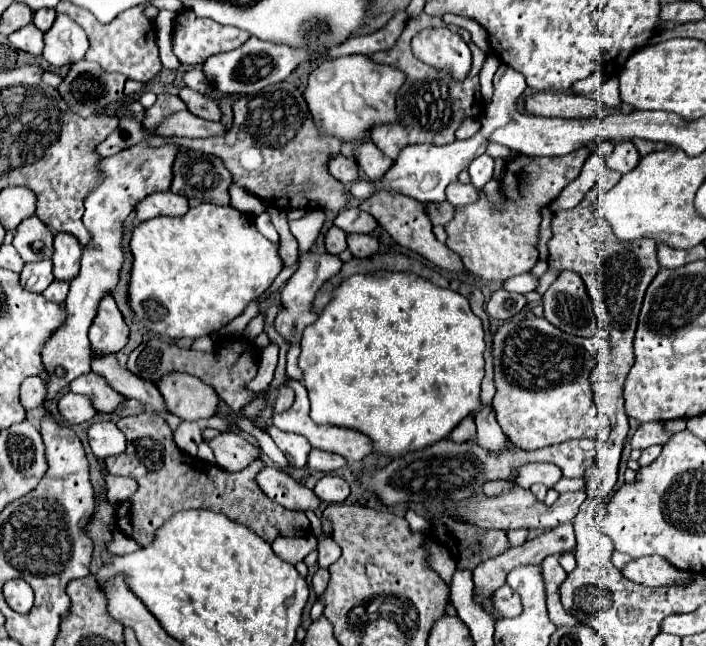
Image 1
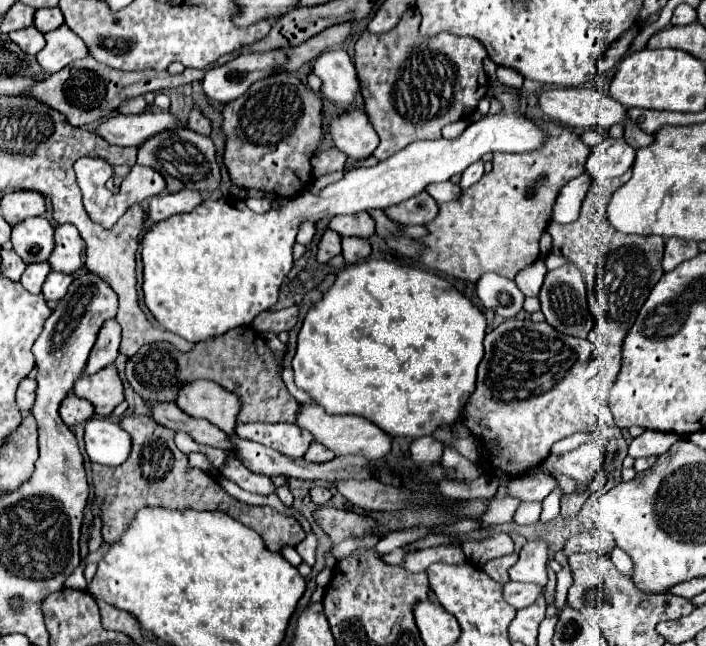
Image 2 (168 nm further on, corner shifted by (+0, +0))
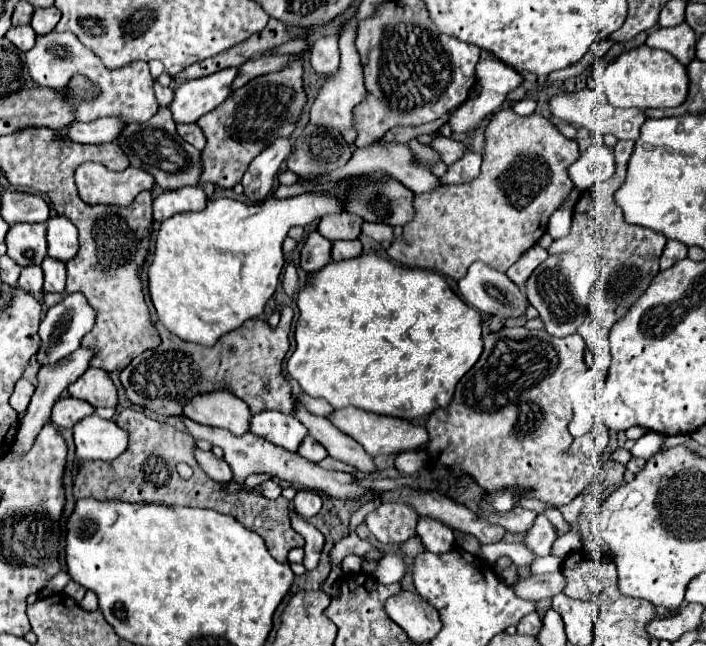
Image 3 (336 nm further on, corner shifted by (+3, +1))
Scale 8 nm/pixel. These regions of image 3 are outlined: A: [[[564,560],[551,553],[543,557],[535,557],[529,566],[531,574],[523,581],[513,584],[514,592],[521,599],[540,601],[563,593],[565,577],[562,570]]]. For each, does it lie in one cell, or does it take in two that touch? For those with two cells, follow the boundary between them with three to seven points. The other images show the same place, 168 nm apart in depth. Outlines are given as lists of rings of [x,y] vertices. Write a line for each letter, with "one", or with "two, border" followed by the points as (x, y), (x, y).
A: two, border (560, 571), (545, 573), (531, 574)

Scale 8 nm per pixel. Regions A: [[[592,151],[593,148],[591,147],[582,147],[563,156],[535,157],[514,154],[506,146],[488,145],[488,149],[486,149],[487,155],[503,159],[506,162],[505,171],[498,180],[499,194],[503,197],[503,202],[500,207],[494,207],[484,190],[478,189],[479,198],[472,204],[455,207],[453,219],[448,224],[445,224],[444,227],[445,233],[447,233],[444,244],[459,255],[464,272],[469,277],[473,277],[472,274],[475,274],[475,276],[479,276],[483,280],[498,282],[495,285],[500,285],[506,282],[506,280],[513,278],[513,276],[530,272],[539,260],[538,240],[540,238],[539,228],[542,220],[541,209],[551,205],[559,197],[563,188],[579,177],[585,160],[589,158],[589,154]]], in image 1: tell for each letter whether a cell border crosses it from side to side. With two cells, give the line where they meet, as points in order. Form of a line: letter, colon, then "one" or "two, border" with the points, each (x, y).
A: one

